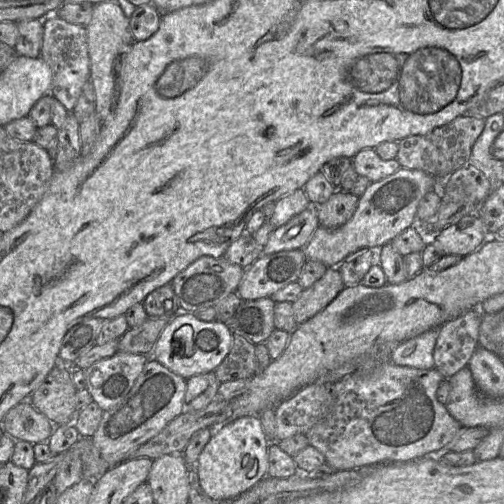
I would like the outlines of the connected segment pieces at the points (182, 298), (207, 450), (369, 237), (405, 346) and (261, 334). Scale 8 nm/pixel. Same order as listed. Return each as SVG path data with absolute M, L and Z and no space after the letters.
M201 256L192 262L171 281L177 299L179 313L196 313L214 307L230 293L234 293L241 281L244 268L229 262L224 257Z
M244 416L213 429L213 434L201 451L195 464L199 484L205 494L219 502L229 502L248 491L267 476L268 446L271 441L265 435L258 416Z
M400 167L395 173L370 183L359 197L352 217L344 225L336 229L321 226L316 229L303 248L307 260L319 261L333 268L360 249L379 251L383 245L416 224L420 200L427 192L437 188L438 182L423 170Z
M438 329L427 331L414 339L400 343L389 356L389 361L397 366L406 366L421 370L435 367L433 350Z
M270 298L243 300L226 322L232 333L237 333L253 344L265 342L275 330L275 302Z

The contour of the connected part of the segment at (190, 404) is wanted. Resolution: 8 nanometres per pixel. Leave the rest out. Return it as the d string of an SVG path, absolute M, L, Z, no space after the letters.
M214 371L194 375L186 379L184 411L204 409L217 398L217 390L220 384Z

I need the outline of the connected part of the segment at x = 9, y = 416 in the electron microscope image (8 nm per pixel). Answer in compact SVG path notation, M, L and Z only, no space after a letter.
M18 403L5 415L1 427L13 440L30 444L47 442L55 425L31 403Z

